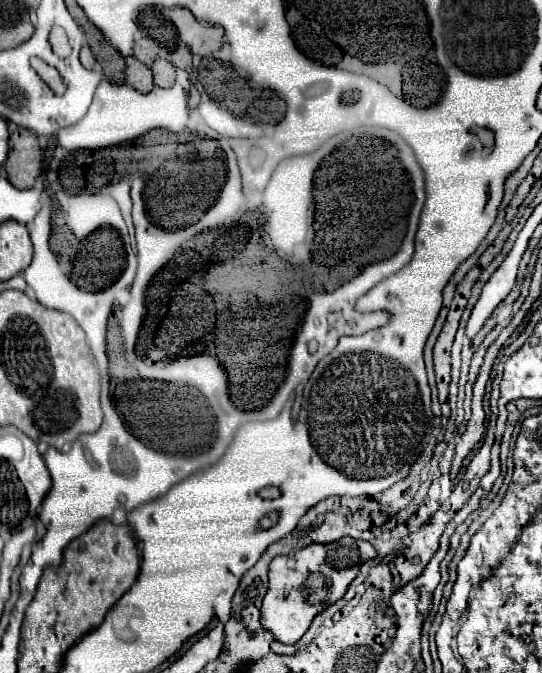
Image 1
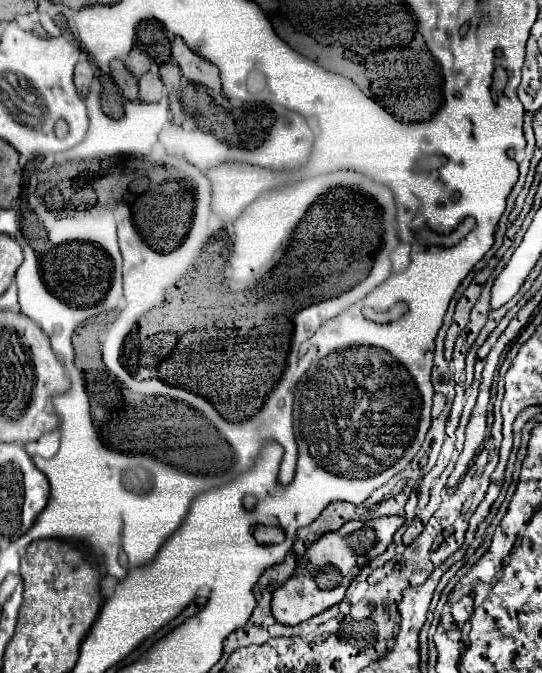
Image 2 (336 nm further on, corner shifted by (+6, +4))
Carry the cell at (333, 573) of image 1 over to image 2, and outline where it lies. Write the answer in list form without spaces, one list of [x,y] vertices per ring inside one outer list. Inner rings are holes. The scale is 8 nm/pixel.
[[[382,516],[382,518],[372,518],[372,520],[354,520],[346,522],[340,530],[328,532],[320,536],[308,550],[306,554],[298,560],[298,568],[294,576],[284,582],[282,588],[274,590],[272,598],[272,614],[278,618],[282,624],[296,626],[330,606],[338,604],[344,600],[344,594],[352,582],[354,576],[360,574],[360,570],[376,556],[380,556],[386,546],[392,542],[394,532],[406,522],[406,516]]]

